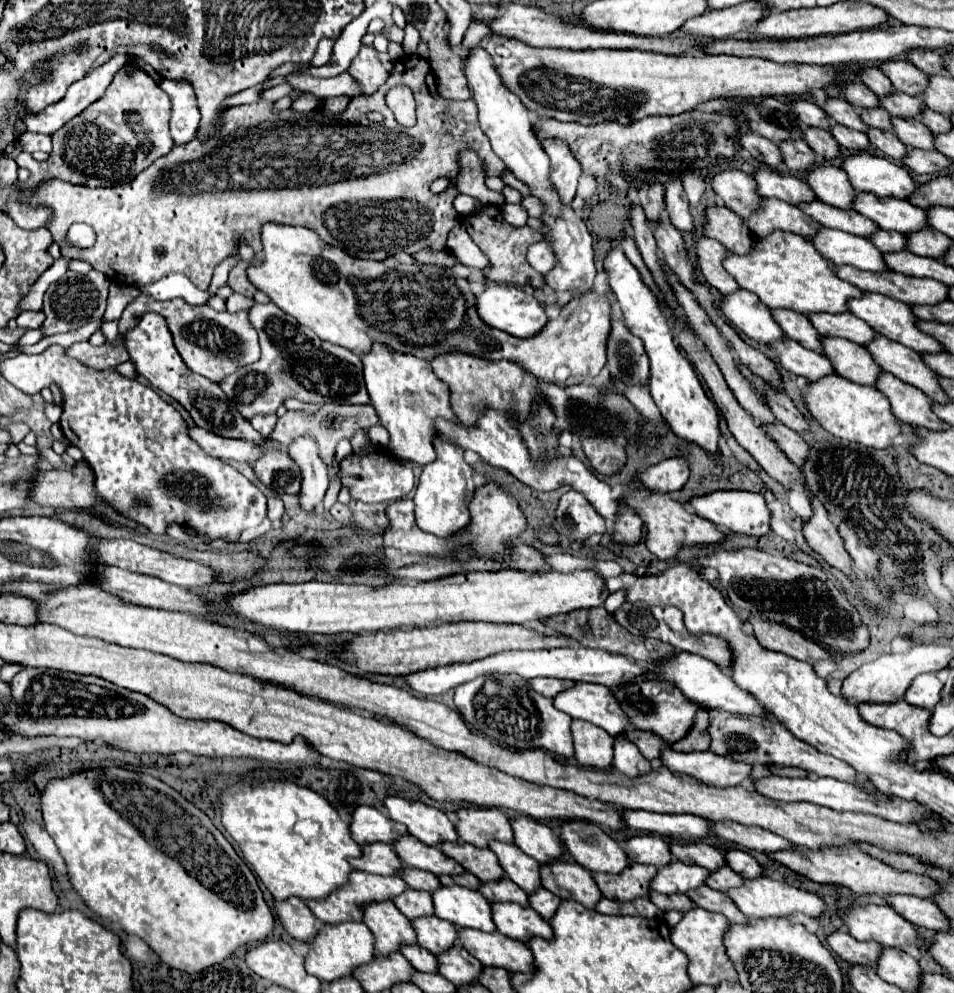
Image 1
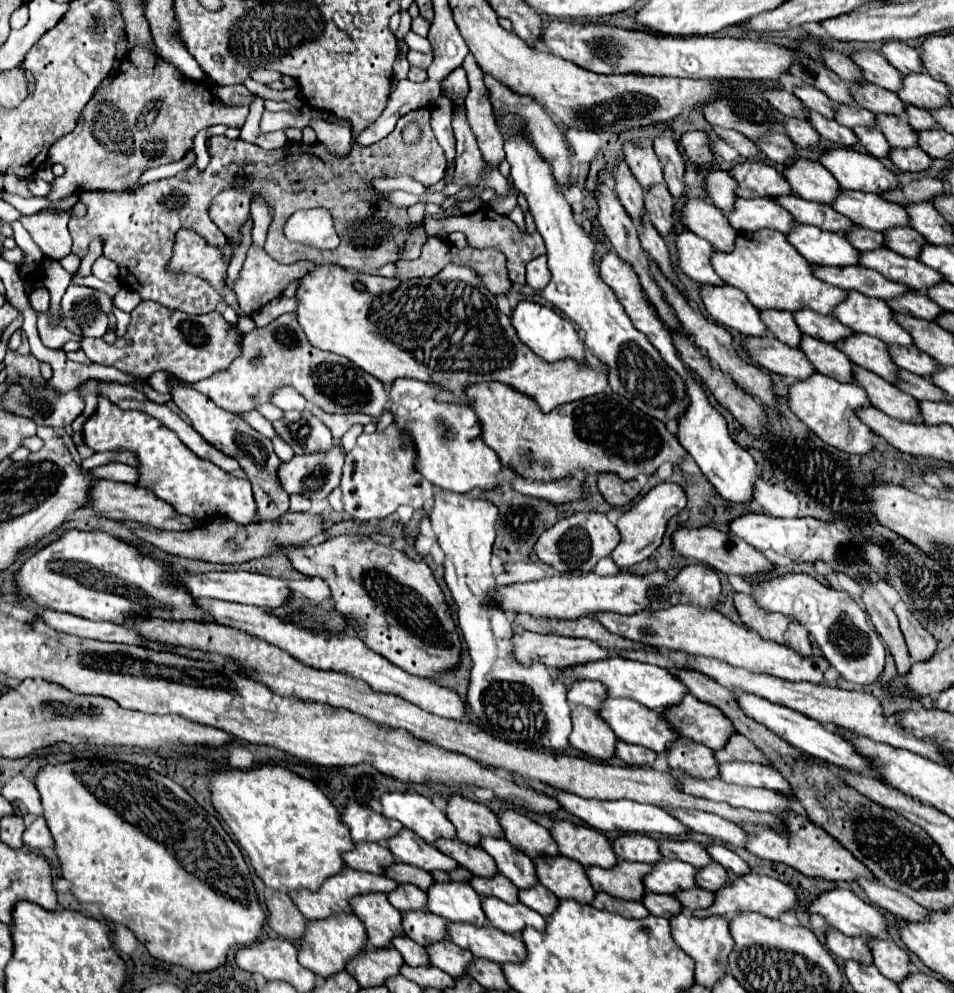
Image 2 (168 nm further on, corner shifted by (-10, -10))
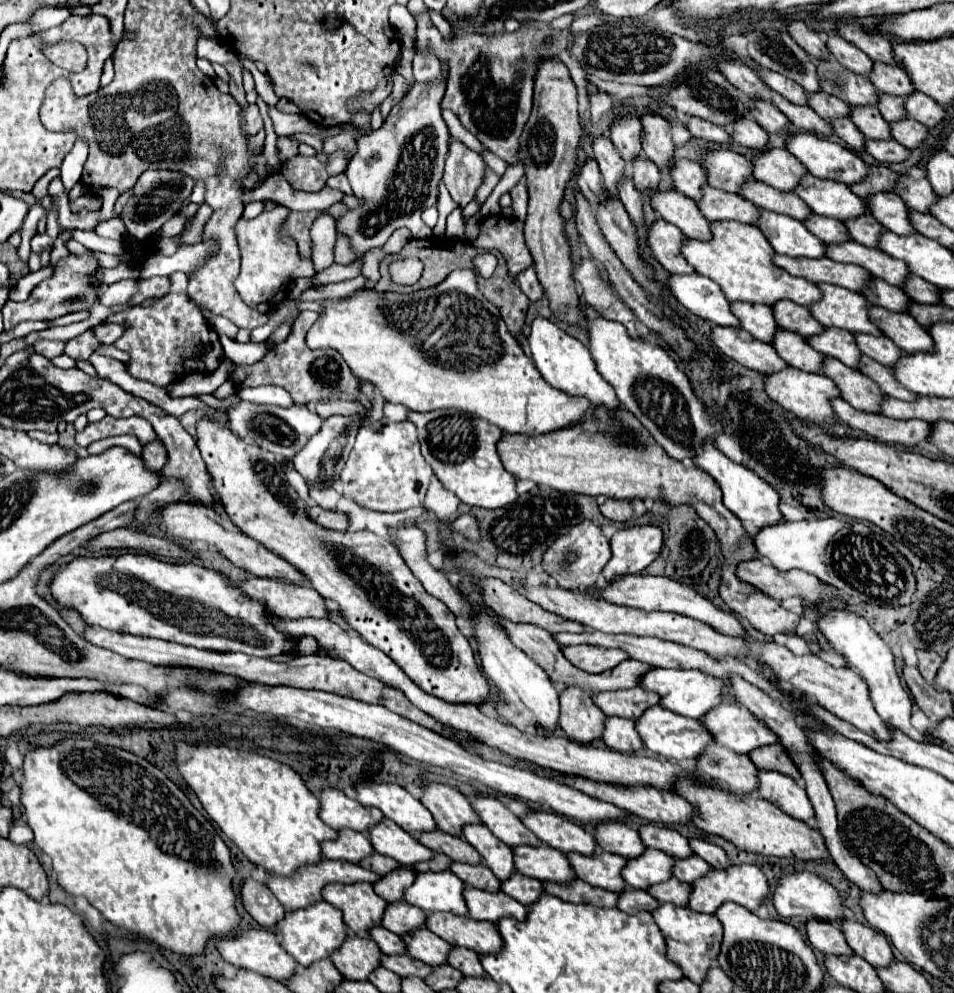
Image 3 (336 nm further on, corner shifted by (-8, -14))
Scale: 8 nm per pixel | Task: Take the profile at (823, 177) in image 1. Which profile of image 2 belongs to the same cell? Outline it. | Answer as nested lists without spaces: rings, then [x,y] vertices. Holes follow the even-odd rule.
[[[796,160],[784,170],[794,194],[810,202],[832,204],[840,194],[838,180],[820,164],[810,160]]]

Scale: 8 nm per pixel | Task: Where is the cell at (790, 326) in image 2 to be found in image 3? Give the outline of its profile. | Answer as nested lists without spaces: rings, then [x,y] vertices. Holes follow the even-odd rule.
[[[730,302],[732,314],[736,314],[740,328],[750,332],[754,338],[762,342],[770,342],[776,332],[776,320],[772,316],[770,306],[756,306],[750,302]]]

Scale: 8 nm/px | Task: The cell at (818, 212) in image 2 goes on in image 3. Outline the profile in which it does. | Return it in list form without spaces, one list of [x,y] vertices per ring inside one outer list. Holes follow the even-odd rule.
[[[758,180],[744,182],[738,190],[738,196],[750,200],[752,204],[756,204],[760,208],[788,214],[800,222],[802,222],[802,218],[810,216],[808,206],[804,206],[804,202],[800,202],[800,198],[796,198],[794,192],[782,192],[764,182],[758,182]]]

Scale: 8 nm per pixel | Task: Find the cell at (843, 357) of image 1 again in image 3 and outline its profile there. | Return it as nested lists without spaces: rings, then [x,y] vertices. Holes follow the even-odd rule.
[[[778,328],[770,344],[788,366],[804,372],[820,372],[824,356],[812,350],[812,346],[808,346],[808,342],[800,334]]]

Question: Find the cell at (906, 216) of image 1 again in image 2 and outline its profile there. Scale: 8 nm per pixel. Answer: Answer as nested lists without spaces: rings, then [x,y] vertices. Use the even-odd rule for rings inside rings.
[[[840,190],[832,206],[840,214],[848,216],[854,224],[876,232],[910,224],[910,216],[904,206],[886,202],[878,194],[854,194],[852,190]]]

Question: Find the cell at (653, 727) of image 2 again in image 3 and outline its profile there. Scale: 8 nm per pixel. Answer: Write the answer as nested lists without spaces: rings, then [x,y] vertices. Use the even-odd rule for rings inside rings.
[[[660,706],[648,708],[636,720],[636,728],[640,730],[640,736],[642,736],[642,742],[646,744],[646,748],[650,748],[654,754],[662,754],[666,758],[672,758],[680,766],[691,771],[696,770],[697,759],[704,754],[706,746],[710,742],[714,742],[712,734],[708,732],[708,728],[702,722],[698,722],[694,718],[680,716],[680,714],[670,712],[670,710],[664,710]]]

